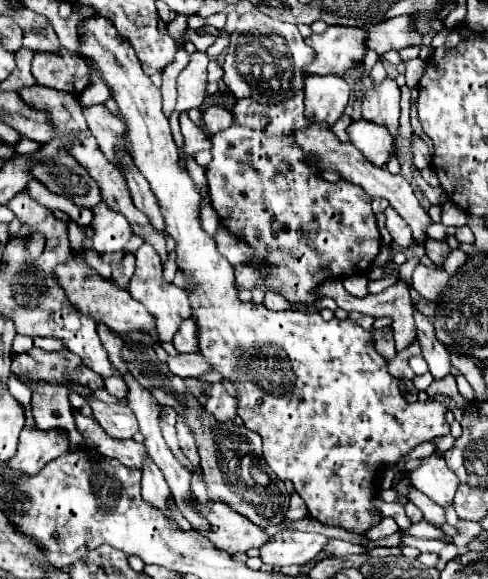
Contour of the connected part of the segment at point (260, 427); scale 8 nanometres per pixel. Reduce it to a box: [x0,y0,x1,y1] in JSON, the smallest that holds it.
[78,17,450,533]

